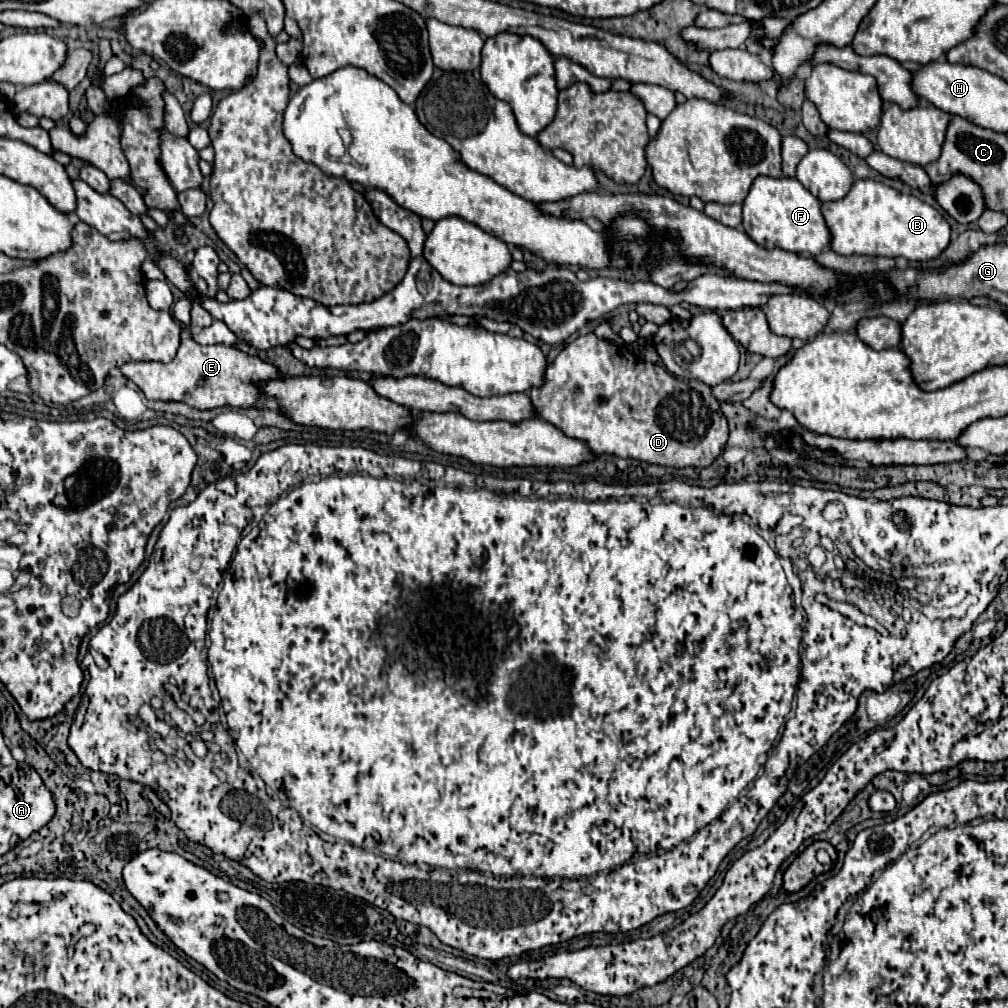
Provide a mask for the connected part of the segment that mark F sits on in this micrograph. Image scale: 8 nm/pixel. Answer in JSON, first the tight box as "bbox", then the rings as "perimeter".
{"bbox":[742,177,832,255],"perimeter":[[[758,177],[742,203],[742,225],[750,239],[766,249],[784,249],[798,255],[820,255],[830,247],[832,233],[822,215],[822,203],[798,179]]]}

